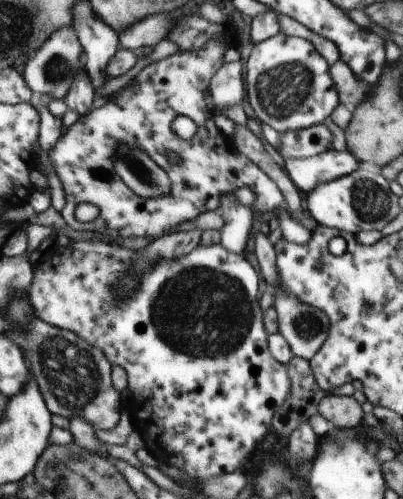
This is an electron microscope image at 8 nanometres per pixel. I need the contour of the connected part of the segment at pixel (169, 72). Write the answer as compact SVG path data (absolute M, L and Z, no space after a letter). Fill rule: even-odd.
M224 33L215 34L209 38L202 48L197 51L177 51L158 61L145 65L139 73L129 80L119 91L99 108L91 109L85 115L80 115L72 125L63 130L60 139L54 143L51 150L47 152L47 159L52 170L58 177L64 197L63 209L59 212L66 225L77 231L94 231L99 236L107 237L144 237L149 242L161 238L167 233L174 233L175 227L183 221L197 219L197 215L205 211L216 211L220 205L220 197L223 194L233 193L238 187L249 187L254 193L251 205L253 213L259 215L267 210L268 206L276 212L275 219L279 223L282 239L303 245L312 232L308 232L300 223L297 223L281 205L280 189L274 184L254 163L251 163L244 155L232 152L230 143L225 134L222 134L213 124L211 107L207 100L207 89L213 74L223 65L222 57L228 49L227 36ZM177 115L185 115L195 123L194 134L183 140L173 134L171 121ZM119 146L142 151L162 169L170 181L169 191L156 198L142 198L135 195L114 172L112 159L114 151ZM167 153L178 155L178 162L171 162ZM79 203L91 203L98 209L97 216L90 222L77 222L73 211Z

